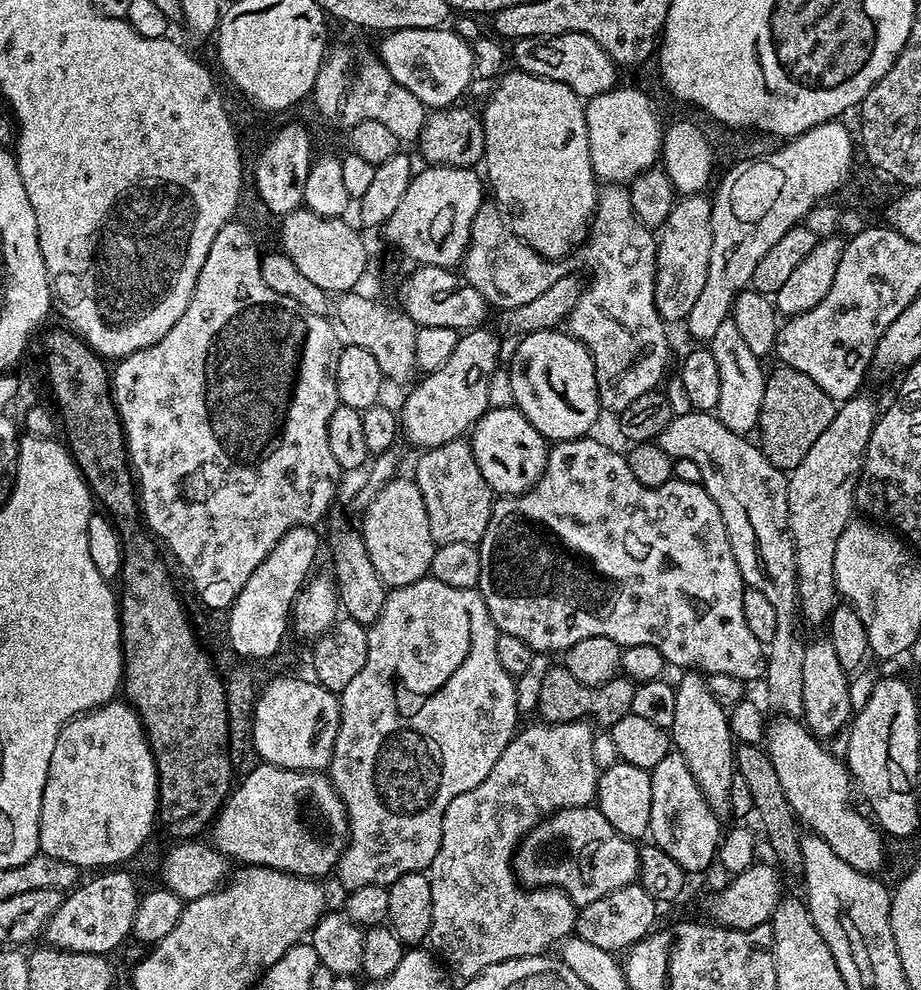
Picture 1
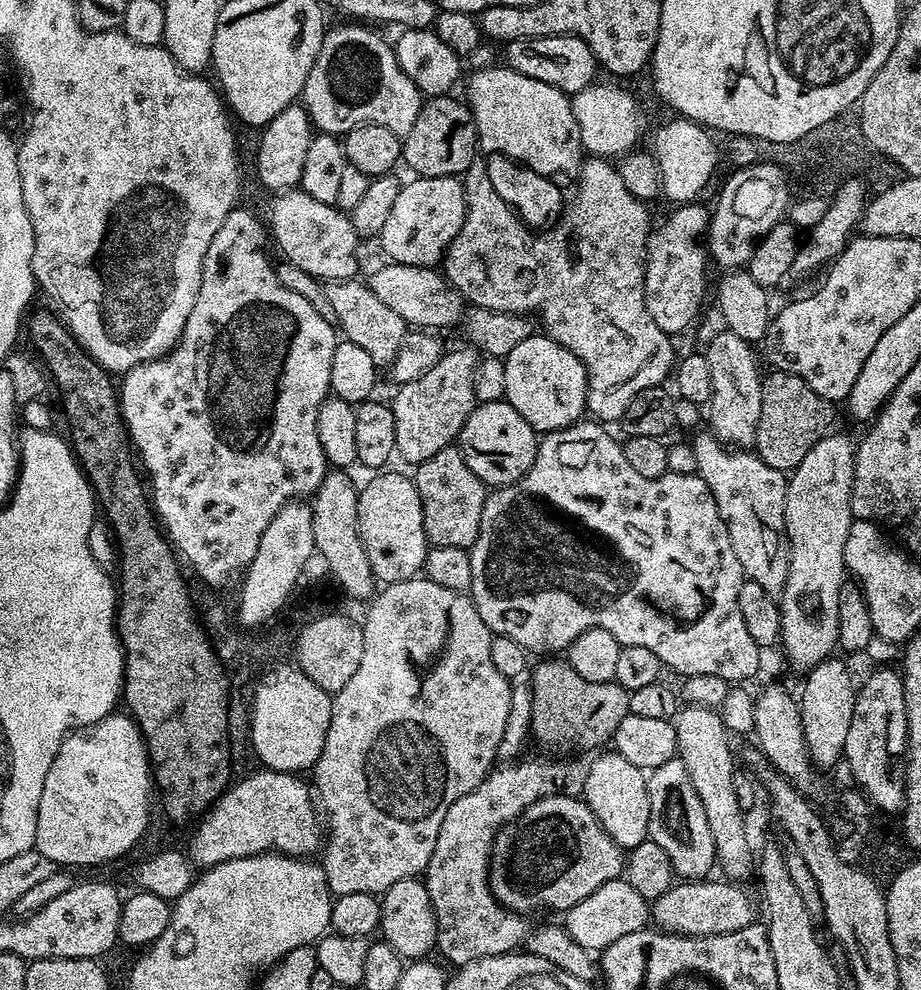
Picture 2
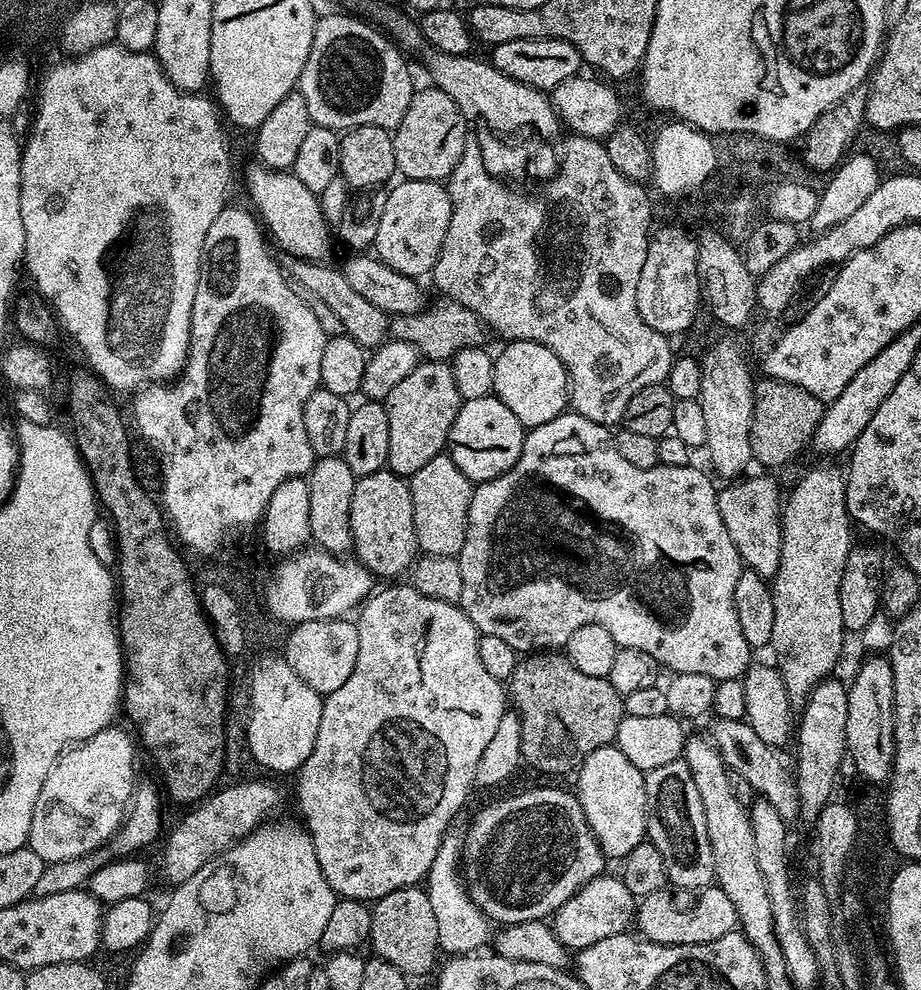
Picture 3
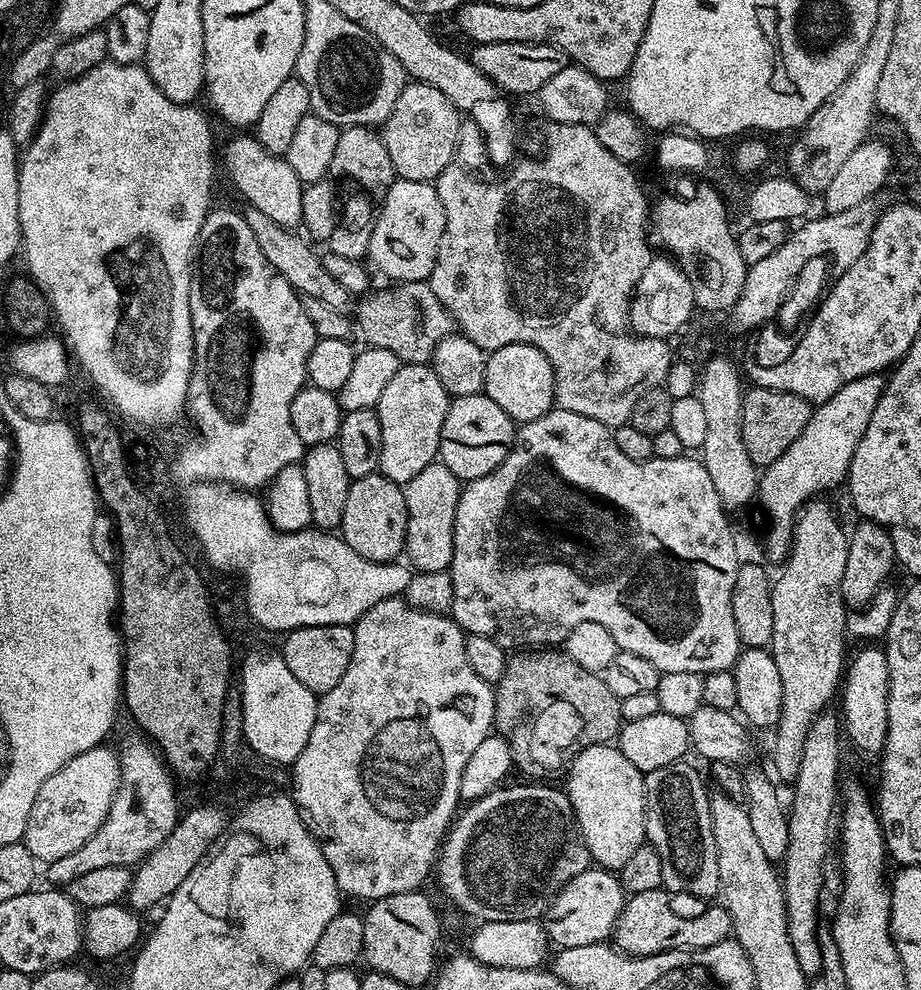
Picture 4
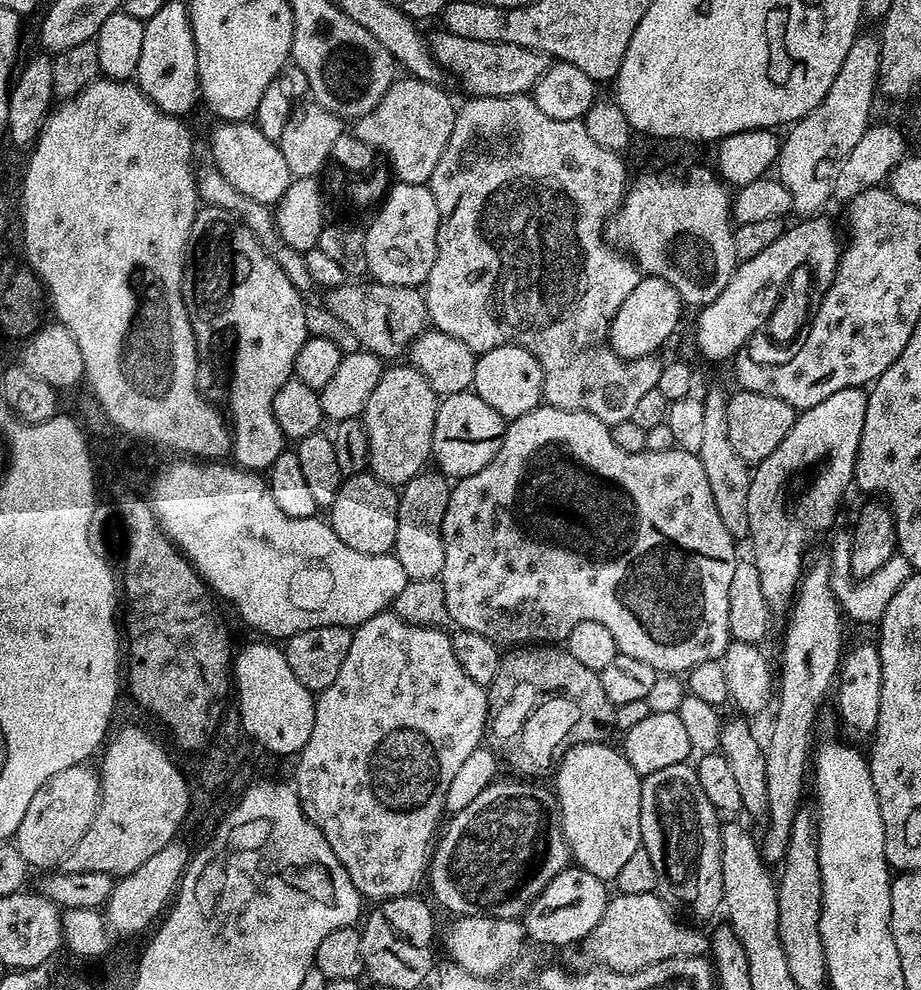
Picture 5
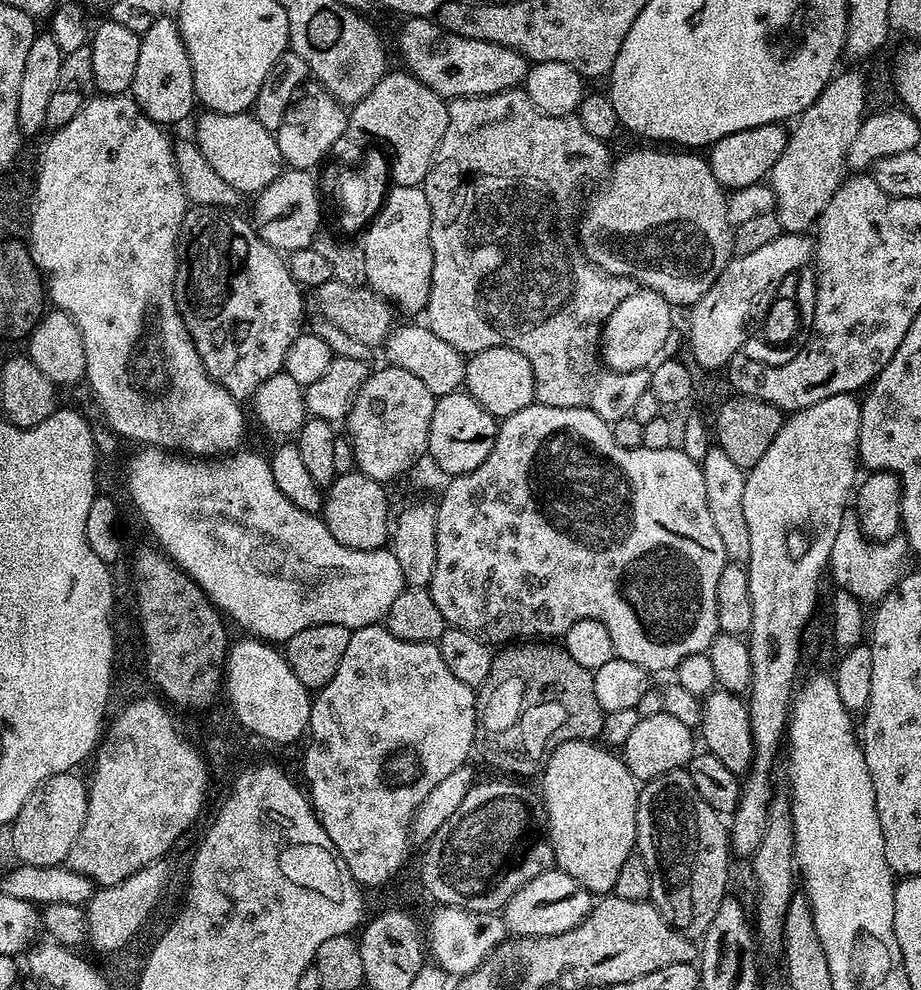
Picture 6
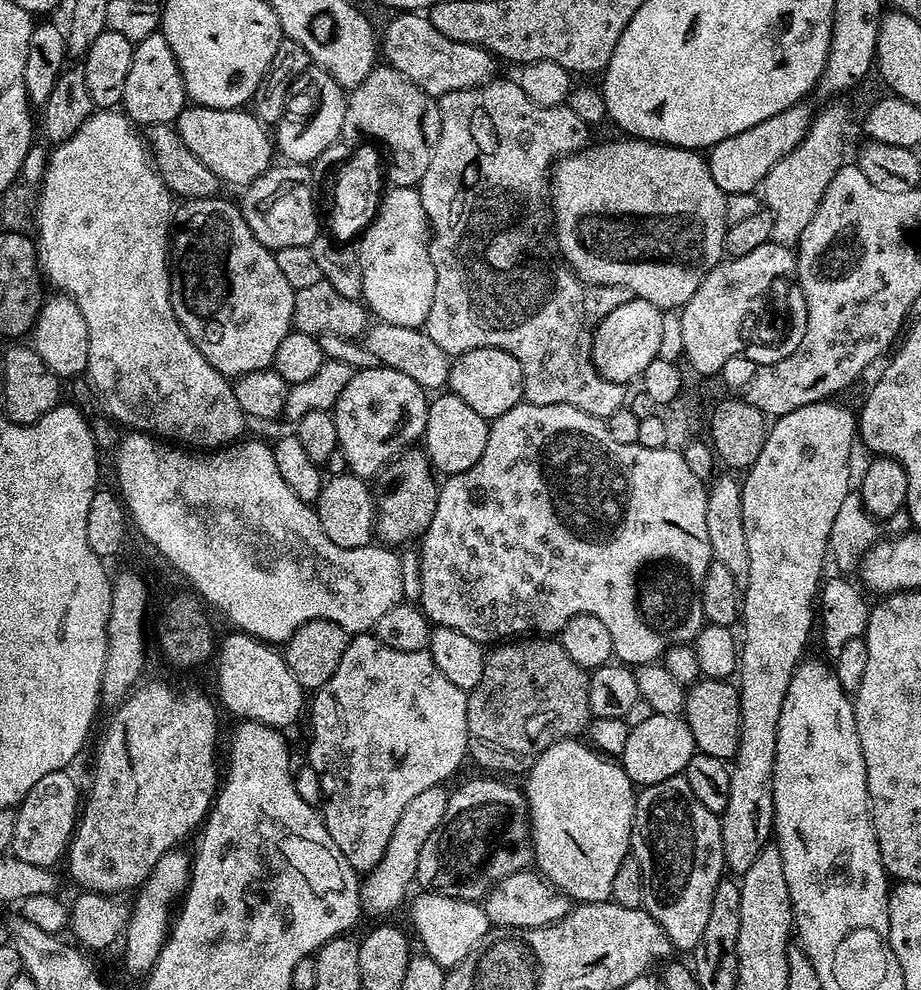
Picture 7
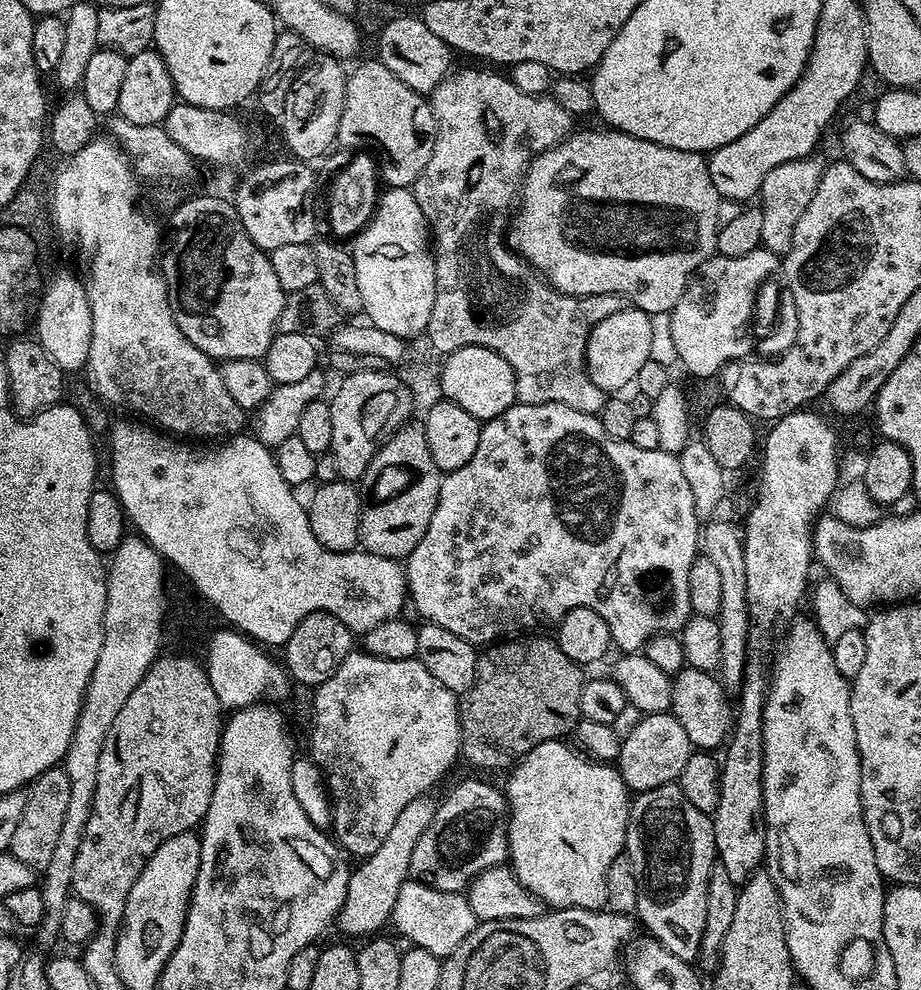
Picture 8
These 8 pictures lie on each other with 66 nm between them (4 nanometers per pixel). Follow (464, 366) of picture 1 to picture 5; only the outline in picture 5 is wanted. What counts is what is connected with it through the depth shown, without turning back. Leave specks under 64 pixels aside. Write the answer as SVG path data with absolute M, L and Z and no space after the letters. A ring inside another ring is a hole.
M405 366L405 368L385 367L382 378L378 378L378 386L366 402L362 413L362 421L368 439L368 465L372 475L377 476L382 482L393 486L402 486L410 482L419 472L425 471L432 454L432 439L434 438L434 418L438 414L440 400L436 391L426 382L424 375L417 368Z

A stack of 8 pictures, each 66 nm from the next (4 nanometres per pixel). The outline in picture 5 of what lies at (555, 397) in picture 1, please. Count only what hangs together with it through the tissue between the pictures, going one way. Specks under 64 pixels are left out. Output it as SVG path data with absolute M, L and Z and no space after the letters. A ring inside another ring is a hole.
M503 344L494 350L479 353L474 366L474 382L471 391L498 410L498 414L509 421L518 419L522 414L541 407L544 399L544 375L538 358L522 346Z

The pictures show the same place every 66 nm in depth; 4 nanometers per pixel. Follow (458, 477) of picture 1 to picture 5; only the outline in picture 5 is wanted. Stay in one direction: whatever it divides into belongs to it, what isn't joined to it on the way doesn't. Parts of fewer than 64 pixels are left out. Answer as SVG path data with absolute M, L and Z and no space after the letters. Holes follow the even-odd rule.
M439 471L419 472L399 489L398 534L392 552L398 558L409 580L435 580L442 570L446 550L442 542L442 518L450 502L452 489L449 481Z

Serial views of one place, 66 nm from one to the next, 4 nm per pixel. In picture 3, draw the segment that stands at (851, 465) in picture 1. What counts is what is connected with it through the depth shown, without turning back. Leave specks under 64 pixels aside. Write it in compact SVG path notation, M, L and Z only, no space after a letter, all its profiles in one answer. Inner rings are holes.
M812 468L793 488L792 493L787 493L786 499L782 504L782 519L780 529L782 530L782 558L775 576L771 577L770 587L772 589L772 597L774 598L774 634L770 645L770 652L776 655L774 659L774 667L779 670L782 682L786 682L786 690L788 697L792 703L793 709L803 709L804 704L808 701L808 696L814 691L823 680L829 679L833 675L832 672L836 668L836 663L840 660L840 655L844 652L844 639L846 633L844 623L842 622L842 605L838 598L838 586L842 586L842 570L846 570L846 558L850 554L850 550L854 546L852 540L852 528L854 529L853 521L846 510L846 498L844 497L844 481L845 473L840 472L836 468Z

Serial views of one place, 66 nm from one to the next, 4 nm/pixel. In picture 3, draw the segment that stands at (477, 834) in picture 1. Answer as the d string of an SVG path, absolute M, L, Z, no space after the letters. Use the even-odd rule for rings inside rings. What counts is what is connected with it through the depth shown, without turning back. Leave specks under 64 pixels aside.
M449 830L434 854L434 862L426 877L426 891L430 898L430 910L434 910L434 922L438 922L440 952L452 956L466 956L481 951L484 943L494 936L493 921L488 919L470 898L462 879L462 836L456 830ZM448 952L448 953L446 953Z

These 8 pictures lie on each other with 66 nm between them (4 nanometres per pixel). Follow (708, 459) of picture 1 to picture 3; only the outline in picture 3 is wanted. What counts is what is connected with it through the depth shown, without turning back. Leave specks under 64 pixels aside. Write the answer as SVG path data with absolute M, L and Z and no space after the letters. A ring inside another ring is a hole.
M749 475L739 482L729 483L732 484L729 488L721 487L717 491L716 501L722 522L726 522L730 542L734 542L740 555L741 565L749 572L771 578L775 576L782 558L782 492L780 496L779 486L768 477L771 475L760 475L764 476Z

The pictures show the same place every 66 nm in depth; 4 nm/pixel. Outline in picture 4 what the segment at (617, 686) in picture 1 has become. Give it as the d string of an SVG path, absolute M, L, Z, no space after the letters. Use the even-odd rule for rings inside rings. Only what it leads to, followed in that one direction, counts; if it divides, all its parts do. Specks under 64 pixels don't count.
M520 650L515 654L508 656L508 665L502 674L502 678L494 685L496 694L496 722L495 731L499 735L508 738L512 745L512 763L517 769L521 768L528 778L548 778L544 776L552 776L555 772L563 773L572 760L578 755L583 748L589 748L591 744L607 744L615 741L619 737L622 721L620 719L620 700L610 690L610 686L606 686L603 675L591 672L590 670L582 670L582 666L578 666L578 662L574 662L574 658L570 658L568 653L563 650Z

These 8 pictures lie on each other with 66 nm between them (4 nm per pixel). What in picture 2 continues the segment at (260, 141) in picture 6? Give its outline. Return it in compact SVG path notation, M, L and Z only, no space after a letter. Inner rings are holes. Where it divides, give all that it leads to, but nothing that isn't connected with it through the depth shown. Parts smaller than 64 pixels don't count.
M289 190L271 197L272 199L272 228L270 224L270 236L276 239L280 252L285 261L298 270L306 270L306 274L316 277L321 282L329 280L351 280L356 273L356 243L358 237L351 219L339 207L318 202L318 198L310 198L302 190Z

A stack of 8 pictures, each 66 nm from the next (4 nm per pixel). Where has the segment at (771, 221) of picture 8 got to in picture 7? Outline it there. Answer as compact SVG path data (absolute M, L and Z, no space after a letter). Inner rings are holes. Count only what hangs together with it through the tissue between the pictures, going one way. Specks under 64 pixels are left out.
M828 104L821 112L817 111L812 117L812 124L808 127L808 133L798 142L790 154L786 154L772 169L770 174L766 174L762 185L762 204L766 211L772 216L774 230L772 240L778 244L795 245L800 239L800 235L810 226L810 218L814 218L814 210L822 202L822 194L826 194L826 186L830 186L830 178L838 174L838 170L844 167L846 157L844 157L844 127L848 124L848 112L840 104Z

